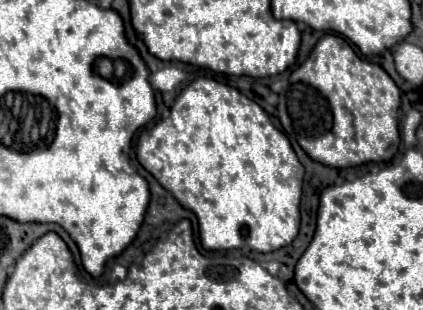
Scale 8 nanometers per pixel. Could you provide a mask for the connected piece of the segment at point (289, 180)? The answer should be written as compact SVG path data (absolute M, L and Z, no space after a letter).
M212 78L192 80L176 98L170 116L140 134L136 158L182 208L196 214L204 250L248 248L266 254L288 246L298 234L304 168L268 114L236 88Z

